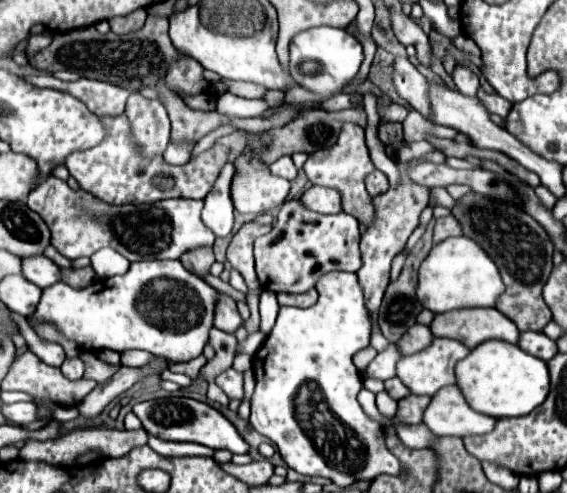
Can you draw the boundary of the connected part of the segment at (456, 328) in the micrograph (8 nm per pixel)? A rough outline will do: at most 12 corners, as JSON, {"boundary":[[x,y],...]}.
{"boundary":[[496,308],[436,314],[434,336],[470,350],[490,338],[516,344],[516,324]]}

